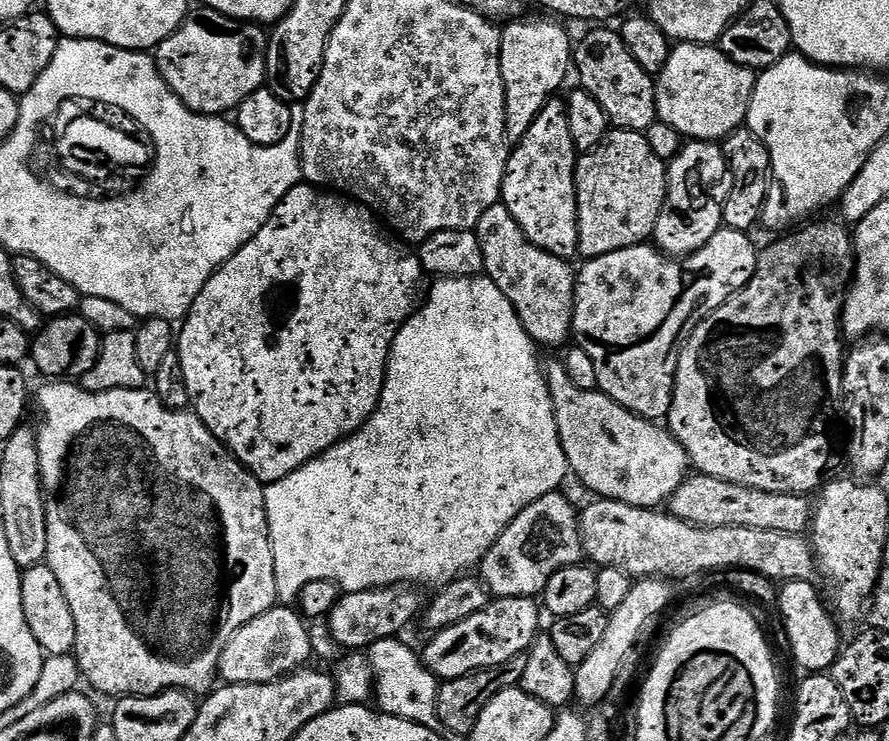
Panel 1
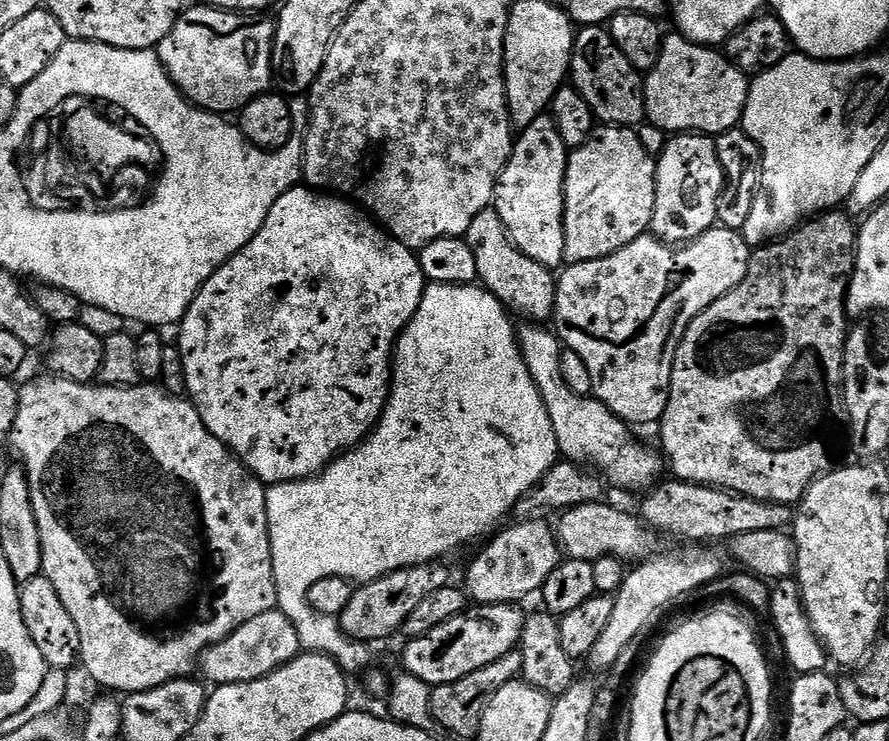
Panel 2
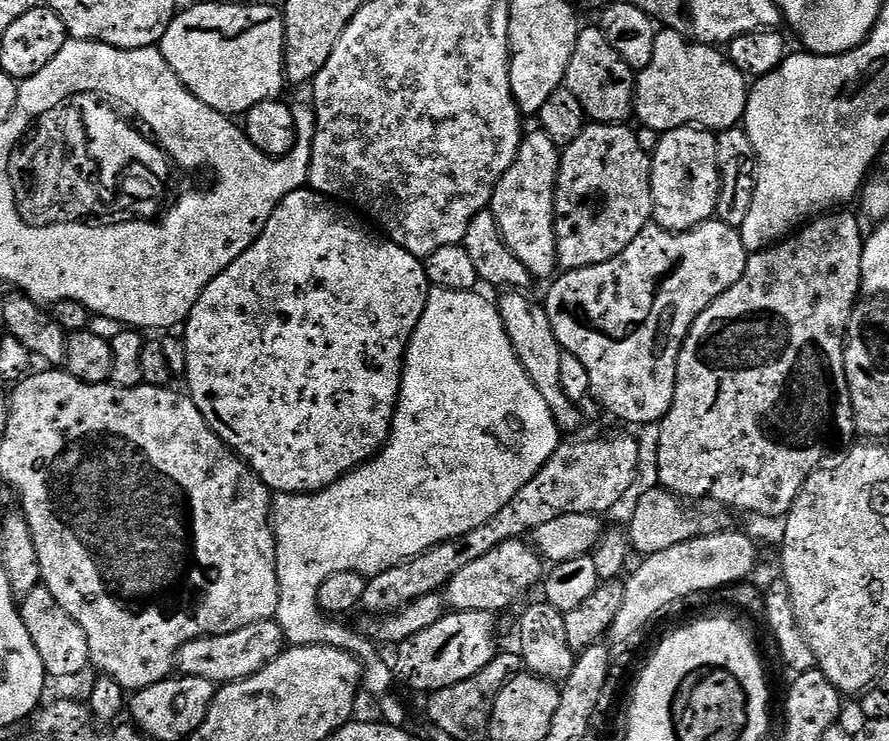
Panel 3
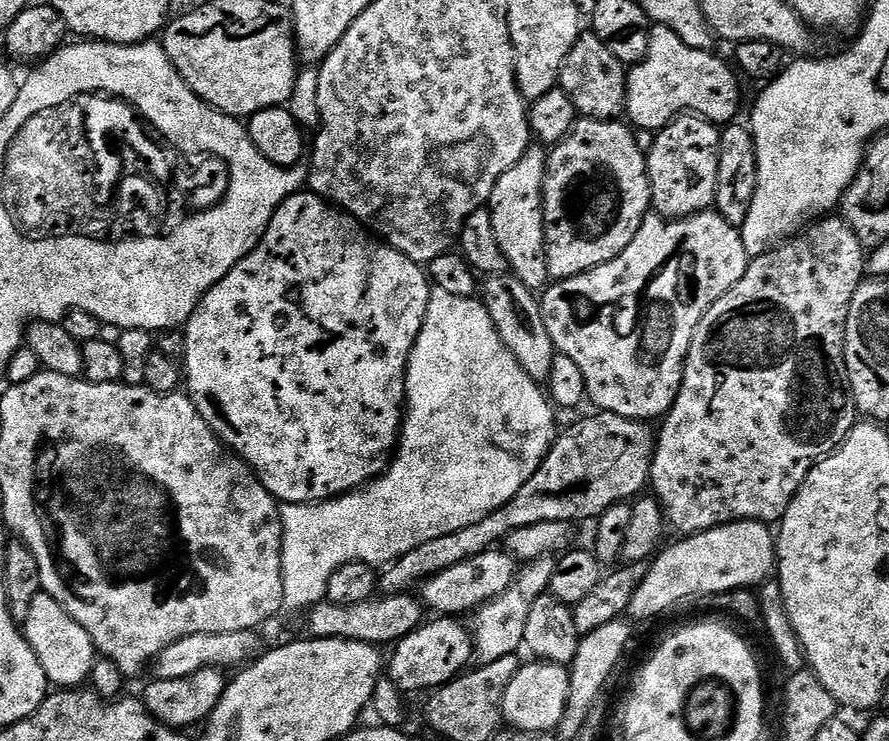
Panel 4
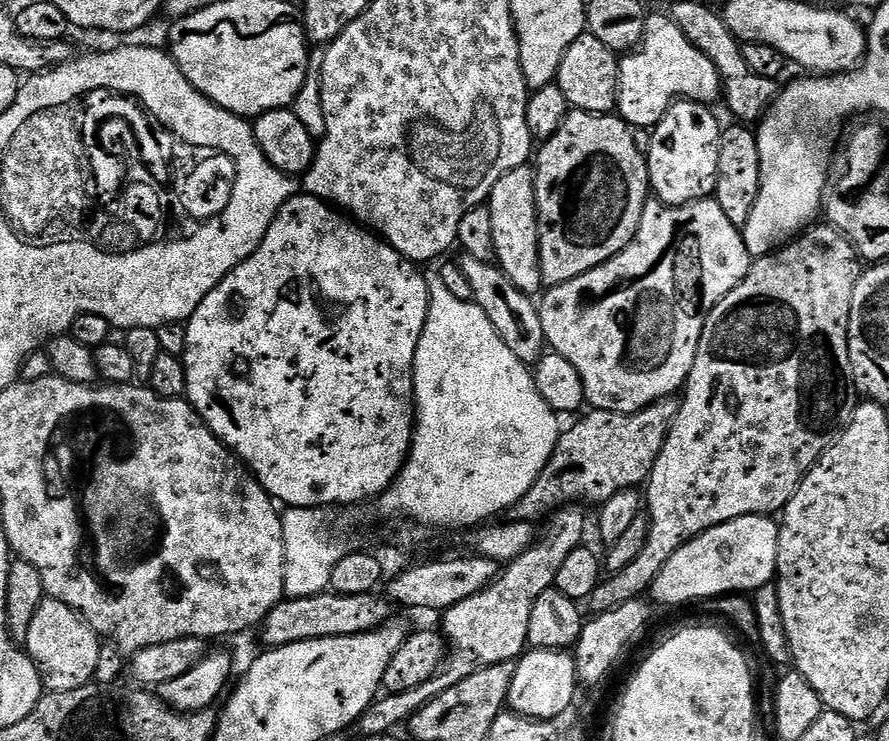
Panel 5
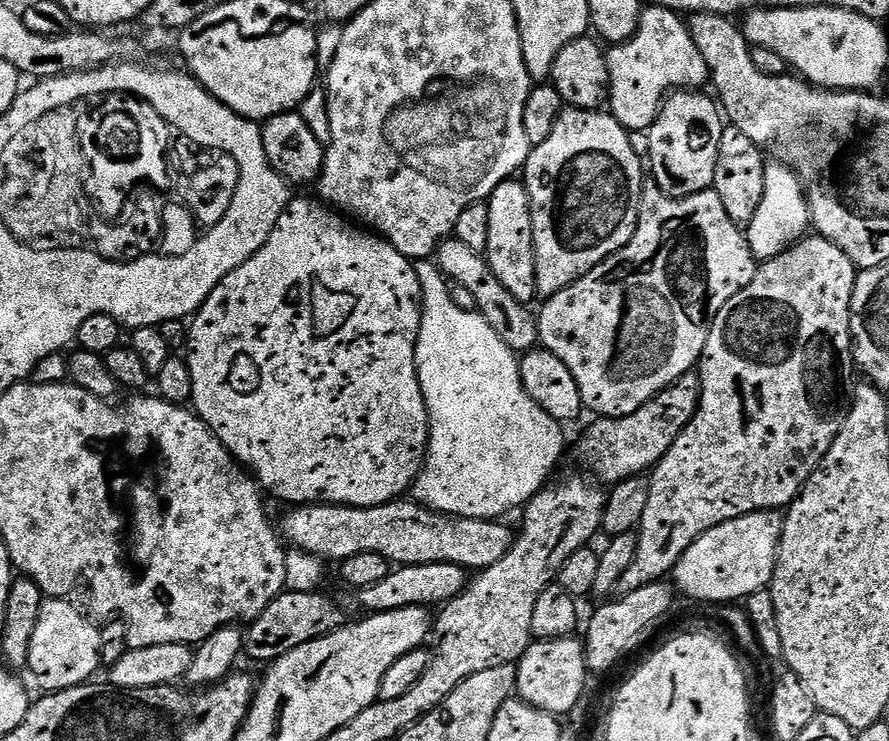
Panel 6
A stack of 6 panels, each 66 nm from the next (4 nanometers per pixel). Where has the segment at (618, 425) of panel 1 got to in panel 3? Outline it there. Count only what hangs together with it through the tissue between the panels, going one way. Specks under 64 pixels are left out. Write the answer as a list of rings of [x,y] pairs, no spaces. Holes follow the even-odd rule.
[[[508,290],[498,300],[500,317],[506,326],[506,334],[514,346],[514,354],[518,354],[518,362],[526,370],[530,382],[546,398],[546,406],[550,406],[550,414],[554,414],[556,425],[565,433],[572,434],[577,431],[580,424],[580,412],[577,401],[566,398],[562,390],[562,382],[558,378],[558,362],[562,351],[558,338],[554,338],[554,326],[550,326],[548,311],[538,299],[531,300],[529,293],[524,290]]]

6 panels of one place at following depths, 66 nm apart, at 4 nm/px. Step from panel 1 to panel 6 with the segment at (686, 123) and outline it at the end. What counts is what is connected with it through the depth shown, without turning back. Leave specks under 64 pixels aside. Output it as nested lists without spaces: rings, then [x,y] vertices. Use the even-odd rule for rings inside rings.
[[[645,7],[638,30],[628,43],[611,45],[606,55],[610,115],[629,132],[647,132],[656,123],[666,94],[673,90],[700,90],[710,80],[706,58],[694,46],[692,31],[681,13],[665,8]]]

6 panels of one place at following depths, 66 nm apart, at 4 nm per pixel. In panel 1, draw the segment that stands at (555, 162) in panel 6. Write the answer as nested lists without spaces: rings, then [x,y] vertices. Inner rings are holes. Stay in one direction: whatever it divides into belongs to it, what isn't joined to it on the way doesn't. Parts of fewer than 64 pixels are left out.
[[[621,128],[609,131],[597,148],[593,148],[590,154],[581,155],[576,161],[579,255],[593,260],[602,254],[614,254],[614,250],[626,250],[635,244],[651,241],[667,193],[668,165],[658,158],[658,154],[654,154],[654,150],[650,150],[647,135]]]

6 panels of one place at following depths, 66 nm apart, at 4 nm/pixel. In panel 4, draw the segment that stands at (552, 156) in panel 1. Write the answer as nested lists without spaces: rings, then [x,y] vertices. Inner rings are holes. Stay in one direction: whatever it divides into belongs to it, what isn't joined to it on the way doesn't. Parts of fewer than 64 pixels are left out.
[[[530,146],[498,178],[491,198],[486,205],[492,214],[494,238],[508,263],[508,272],[522,282],[522,286],[533,290],[549,287],[550,277],[544,253],[544,179],[548,169],[548,152],[540,146]]]

